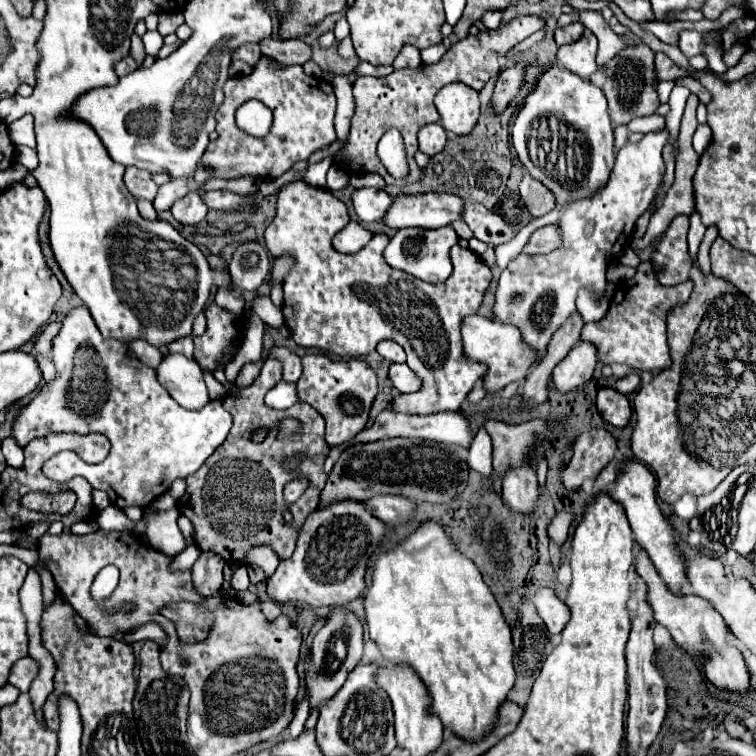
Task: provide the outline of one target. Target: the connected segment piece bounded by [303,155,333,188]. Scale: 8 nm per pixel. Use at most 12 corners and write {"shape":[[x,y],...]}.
{"shape":[[330,155],[310,165],[303,180],[312,187],[325,187],[332,164]]}

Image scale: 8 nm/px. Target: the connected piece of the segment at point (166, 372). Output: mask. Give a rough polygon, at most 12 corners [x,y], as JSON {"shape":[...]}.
{"shape":[[180,353],[166,355],[158,379],[184,409],[210,403],[202,369]]}

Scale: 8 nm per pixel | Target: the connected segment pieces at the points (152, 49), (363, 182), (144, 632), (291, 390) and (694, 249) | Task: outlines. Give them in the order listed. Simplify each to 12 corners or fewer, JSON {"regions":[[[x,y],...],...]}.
{"regions":[[[146,31],[146,55],[158,57],[162,35],[158,31]],[[378,173],[352,175],[350,185],[384,189],[386,181]],[[158,623],[140,625],[124,637],[126,641],[152,639],[168,643],[168,635]],[[284,379],[266,395],[266,405],[288,409],[298,403],[296,383]],[[698,213],[690,215],[688,249],[694,261],[706,227]]]}

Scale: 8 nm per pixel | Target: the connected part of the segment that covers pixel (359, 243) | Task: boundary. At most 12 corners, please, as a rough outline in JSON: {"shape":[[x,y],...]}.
{"shape":[[348,223],[332,245],[340,253],[356,253],[372,241],[372,233]]}

